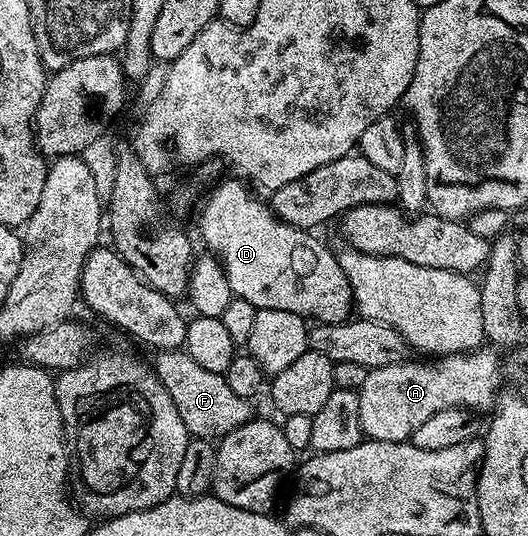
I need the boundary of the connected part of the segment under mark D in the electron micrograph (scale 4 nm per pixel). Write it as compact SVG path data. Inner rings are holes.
M225 180L205 200L201 208L201 240L208 251L221 261L229 288L234 296L251 302L251 306L263 310L291 310L291 314L304 316L306 321L318 324L344 324L354 311L353 292L347 282L347 274L339 266L334 249L316 240L312 231L296 228L283 222L265 204L249 192L237 180Z

